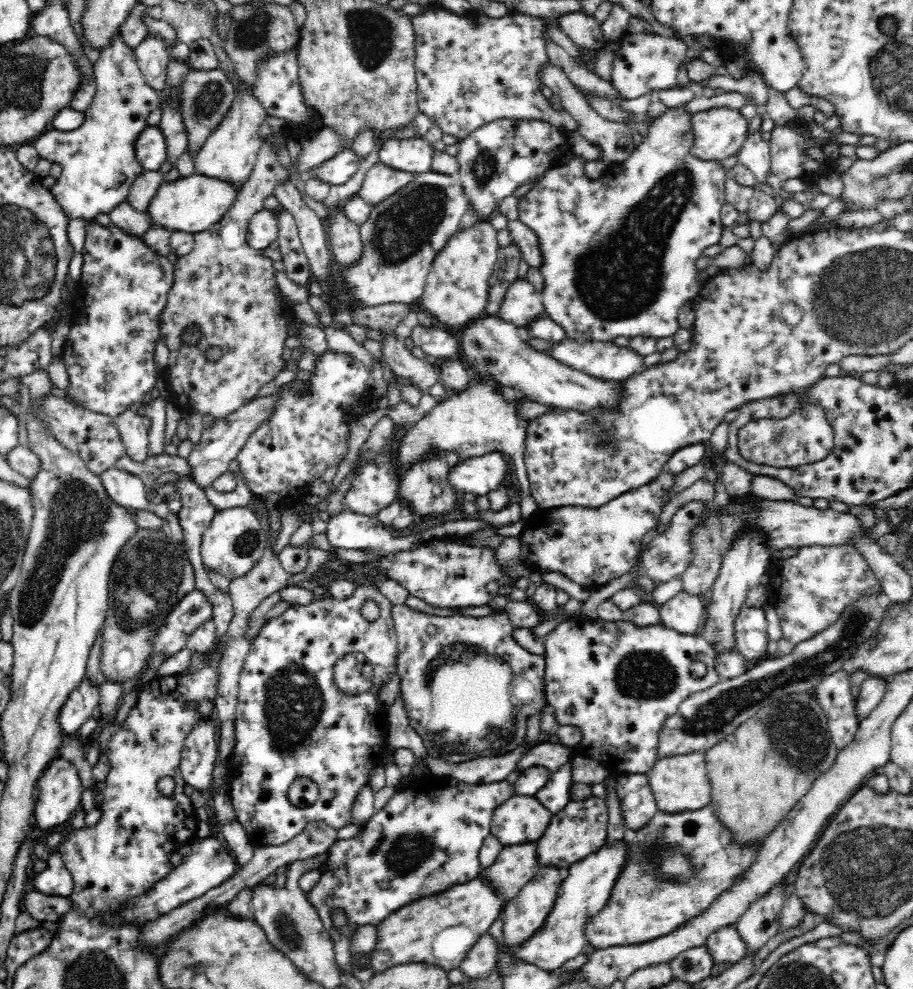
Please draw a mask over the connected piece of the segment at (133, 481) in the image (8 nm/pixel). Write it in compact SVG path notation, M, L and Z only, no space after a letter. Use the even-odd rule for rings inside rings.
M115 467L102 472L99 476L114 503L128 509L152 512L162 518L166 524L168 523L170 512L167 495L162 498L163 501L160 499L154 503L148 502L144 482L138 476Z

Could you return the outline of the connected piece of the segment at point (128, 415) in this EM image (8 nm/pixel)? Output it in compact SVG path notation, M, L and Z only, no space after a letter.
M129 408L115 417L115 425L126 448L126 456L135 462L143 462L150 456L149 431L142 422L143 414L140 411L131 411Z

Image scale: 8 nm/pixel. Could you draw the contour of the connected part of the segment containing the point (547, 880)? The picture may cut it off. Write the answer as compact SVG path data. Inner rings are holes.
M539 866L532 880L520 889L519 895L508 904L507 911L504 912L504 944L508 948L523 947L543 928L554 908L562 881L560 871L556 867Z

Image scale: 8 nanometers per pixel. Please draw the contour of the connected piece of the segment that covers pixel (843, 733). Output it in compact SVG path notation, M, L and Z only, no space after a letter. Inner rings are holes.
M840 670L825 676L814 688L817 702L828 715L831 741L836 748L846 748L859 727L856 716L856 700L852 696L848 673Z

